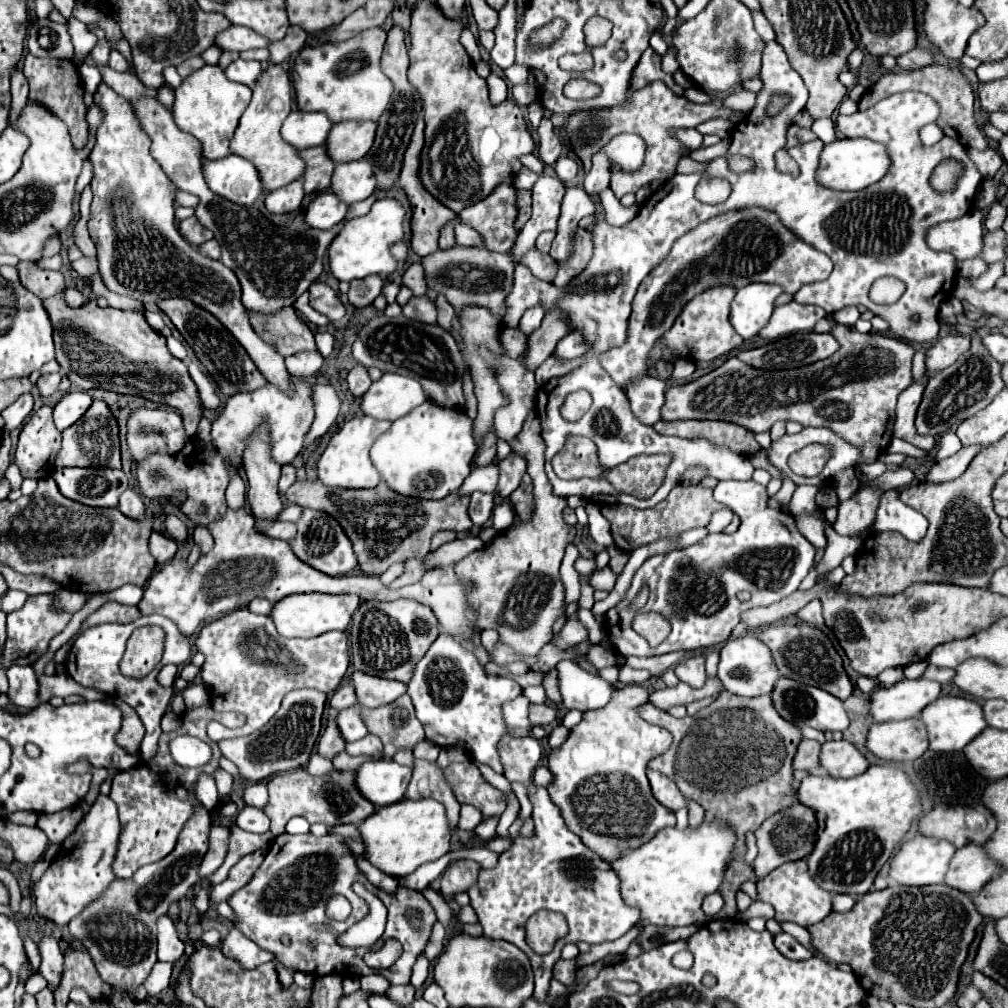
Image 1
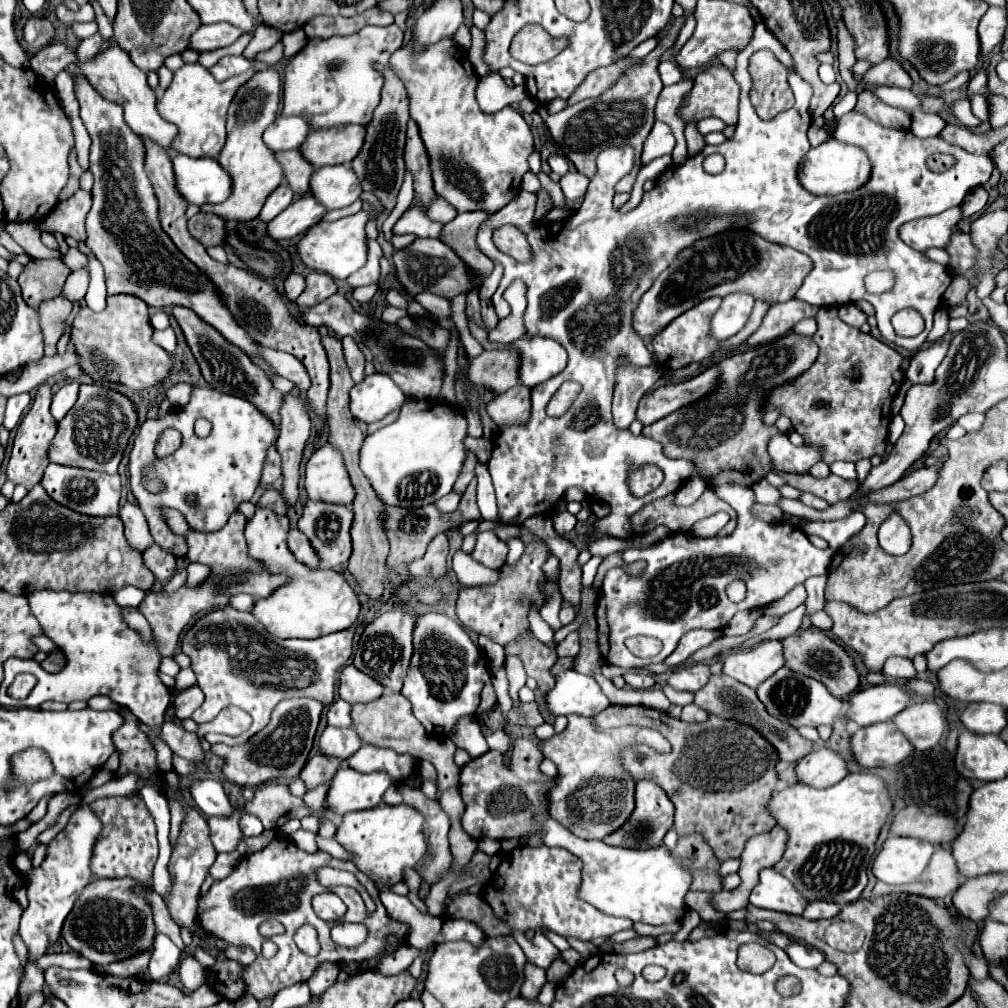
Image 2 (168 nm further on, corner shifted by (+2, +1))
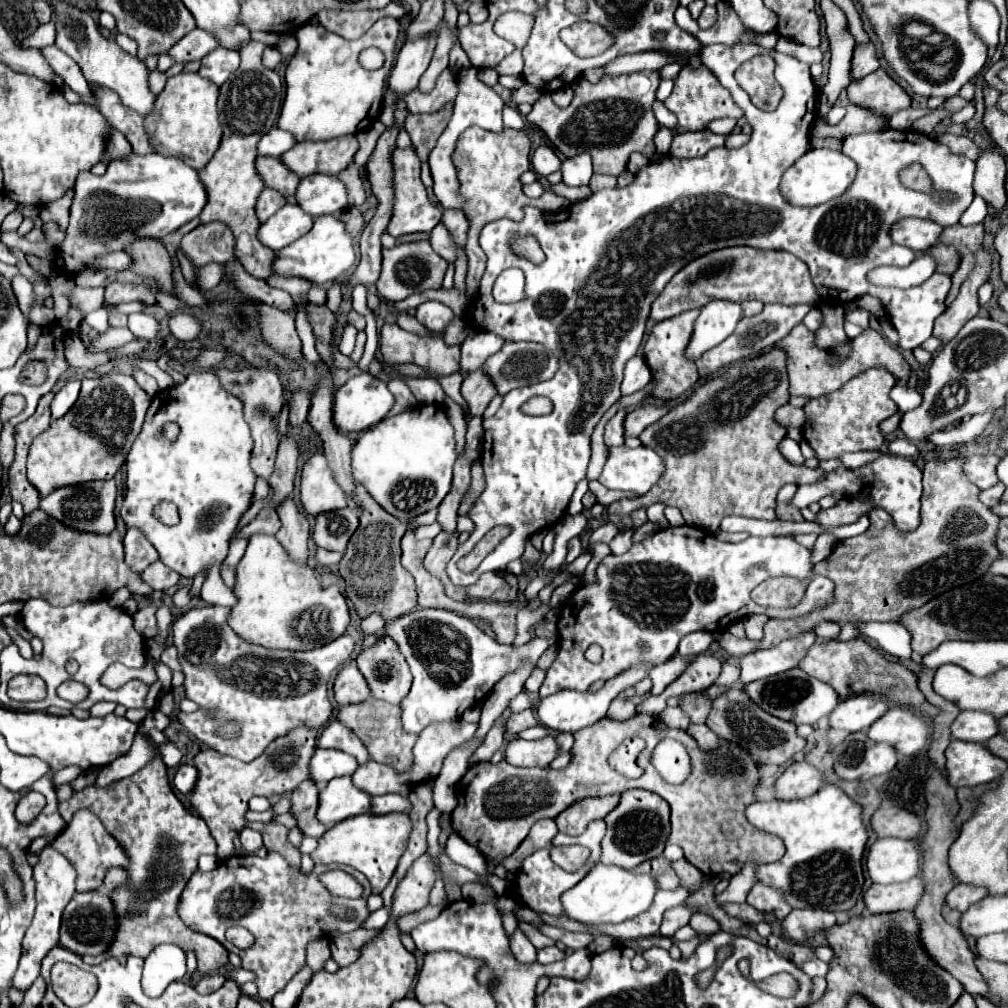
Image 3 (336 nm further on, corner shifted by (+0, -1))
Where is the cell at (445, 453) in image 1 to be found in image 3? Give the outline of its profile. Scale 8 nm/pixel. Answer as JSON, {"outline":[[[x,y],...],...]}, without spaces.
{"outline":[[[422,405],[420,409],[412,409],[400,413],[396,417],[388,417],[378,425],[366,429],[356,445],[352,447],[352,475],[360,481],[366,491],[394,517],[400,521],[414,519],[442,503],[452,485],[452,465],[456,461],[456,439],[454,427],[448,421],[446,413],[440,405]]]}

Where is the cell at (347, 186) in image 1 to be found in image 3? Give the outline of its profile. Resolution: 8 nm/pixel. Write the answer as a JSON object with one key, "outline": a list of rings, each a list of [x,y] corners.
{"outline":[[[316,173],[302,179],[296,199],[298,205],[302,205],[302,209],[306,209],[306,213],[314,217],[332,215],[348,205],[348,191],[338,177]]]}

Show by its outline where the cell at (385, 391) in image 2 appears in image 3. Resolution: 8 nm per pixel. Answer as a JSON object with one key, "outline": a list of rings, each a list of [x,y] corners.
{"outline":[[[362,373],[358,377],[352,377],[342,387],[336,389],[336,401],[334,401],[334,417],[338,421],[338,429],[346,433],[358,433],[364,431],[376,423],[380,423],[388,411],[394,405],[394,395],[388,391],[386,381],[378,377],[370,377],[370,373]]]}

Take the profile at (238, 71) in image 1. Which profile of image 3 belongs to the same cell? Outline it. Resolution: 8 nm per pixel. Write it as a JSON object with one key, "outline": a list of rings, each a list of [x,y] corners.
{"outline":[[[218,47],[214,53],[208,53],[202,59],[202,67],[198,75],[214,81],[216,85],[222,85],[238,67],[240,67],[240,53]]]}

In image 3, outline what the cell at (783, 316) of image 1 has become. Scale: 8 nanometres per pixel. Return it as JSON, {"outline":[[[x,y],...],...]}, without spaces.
{"outline":[[[798,303],[798,305],[764,305],[764,311],[760,315],[754,315],[754,317],[742,317],[742,321],[738,323],[736,331],[726,339],[722,341],[720,345],[716,345],[714,349],[706,351],[698,361],[698,371],[700,371],[700,377],[708,377],[710,373],[718,371],[720,367],[726,367],[730,363],[736,363],[736,361],[742,361],[742,359],[750,359],[750,357],[756,357],[764,351],[768,351],[770,347],[774,347],[780,339],[784,339],[794,325],[802,323],[802,319],[806,317],[806,313],[812,309],[812,305],[808,303]]]}

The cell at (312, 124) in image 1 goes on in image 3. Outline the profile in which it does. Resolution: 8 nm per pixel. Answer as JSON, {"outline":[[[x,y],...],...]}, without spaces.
{"outline":[[[272,127],[258,143],[258,153],[260,155],[270,155],[270,157],[280,157],[288,149],[292,149],[296,143],[296,137],[280,127]]]}

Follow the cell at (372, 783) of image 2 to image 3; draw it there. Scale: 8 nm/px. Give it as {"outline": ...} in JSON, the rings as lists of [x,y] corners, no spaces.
{"outline":[[[336,777],[320,789],[318,821],[322,821],[326,827],[366,811],[370,811],[370,795],[354,787],[350,777]]]}

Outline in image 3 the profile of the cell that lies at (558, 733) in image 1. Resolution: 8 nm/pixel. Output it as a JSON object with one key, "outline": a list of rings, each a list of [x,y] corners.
{"outline":[[[536,725],[536,727],[530,727],[530,729],[522,731],[518,737],[520,739],[544,739],[548,735],[550,735],[550,731],[544,725]]]}

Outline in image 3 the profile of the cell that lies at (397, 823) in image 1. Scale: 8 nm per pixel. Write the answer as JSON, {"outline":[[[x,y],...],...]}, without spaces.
{"outline":[[[362,813],[346,821],[340,821],[332,829],[328,829],[320,837],[320,845],[310,857],[314,859],[314,863],[350,865],[368,877],[372,893],[382,893],[390,877],[394,875],[398,859],[408,847],[410,833],[412,833],[412,821],[410,815],[406,813],[386,813],[386,815]]]}

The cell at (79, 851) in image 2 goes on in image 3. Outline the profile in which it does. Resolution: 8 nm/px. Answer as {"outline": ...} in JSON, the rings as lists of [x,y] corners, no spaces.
{"outline":[[[46,845],[40,851],[40,863],[34,867],[34,881],[36,881],[36,913],[34,919],[30,923],[30,929],[24,935],[24,943],[22,943],[22,957],[20,957],[20,965],[18,971],[14,975],[14,987],[26,991],[34,979],[40,975],[40,963],[46,957],[46,953],[58,945],[58,933],[60,933],[60,921],[62,921],[62,913],[64,907],[68,905],[68,901],[72,899],[74,891],[76,891],[76,869],[72,867],[72,863],[58,853],[52,845]]]}

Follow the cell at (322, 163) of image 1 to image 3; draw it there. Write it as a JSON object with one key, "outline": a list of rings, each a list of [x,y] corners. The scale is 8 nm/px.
{"outline":[[[258,157],[258,173],[262,173],[266,187],[278,189],[284,197],[294,195],[300,185],[300,177],[290,171],[280,157]]]}

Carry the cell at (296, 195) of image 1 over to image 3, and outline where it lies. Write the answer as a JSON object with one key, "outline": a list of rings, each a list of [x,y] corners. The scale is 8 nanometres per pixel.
{"outline":[[[266,189],[266,193],[262,193],[262,197],[258,199],[258,205],[256,205],[256,213],[258,213],[260,223],[270,219],[284,205],[286,205],[286,199],[282,193],[278,193],[276,189]]]}

